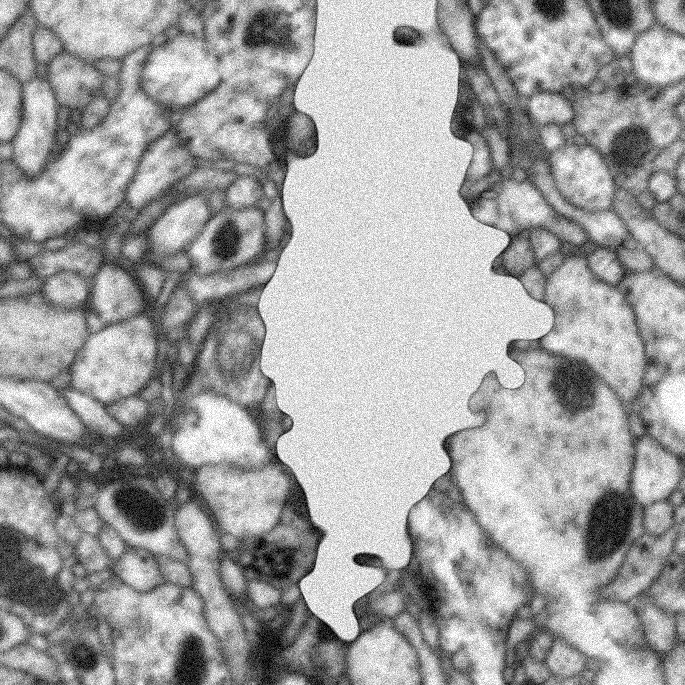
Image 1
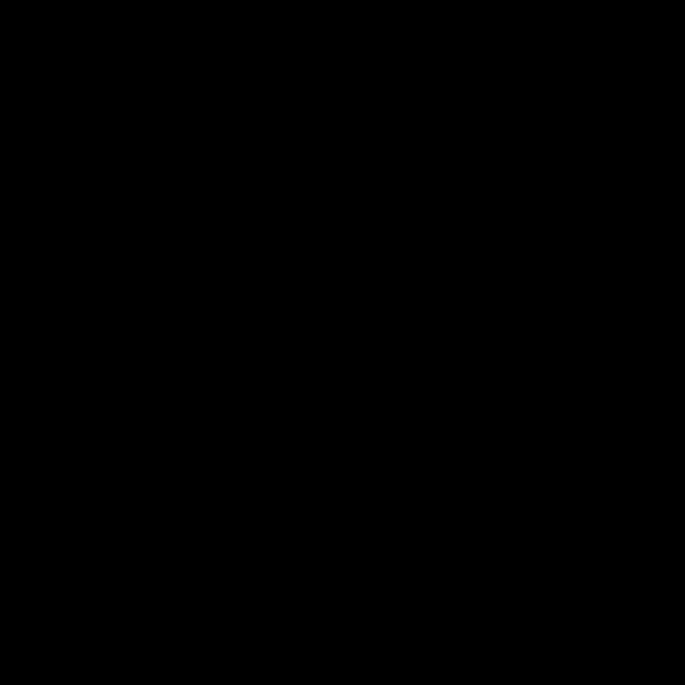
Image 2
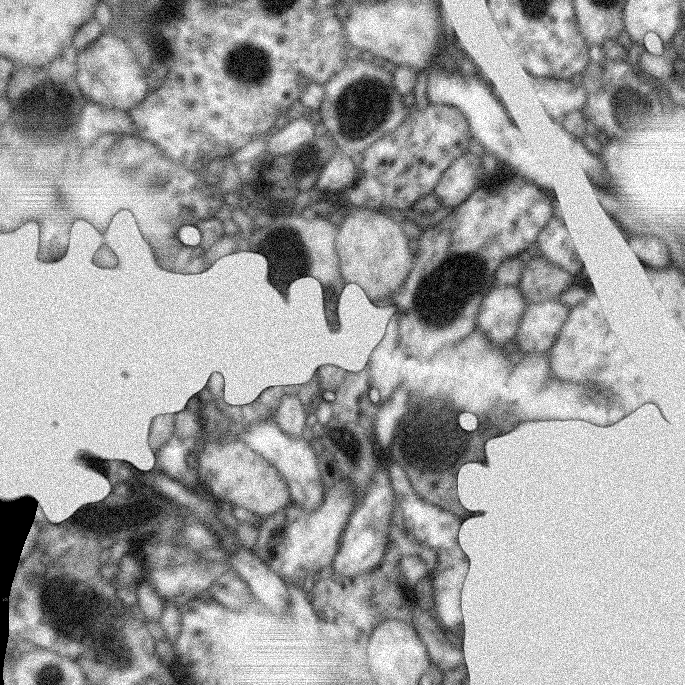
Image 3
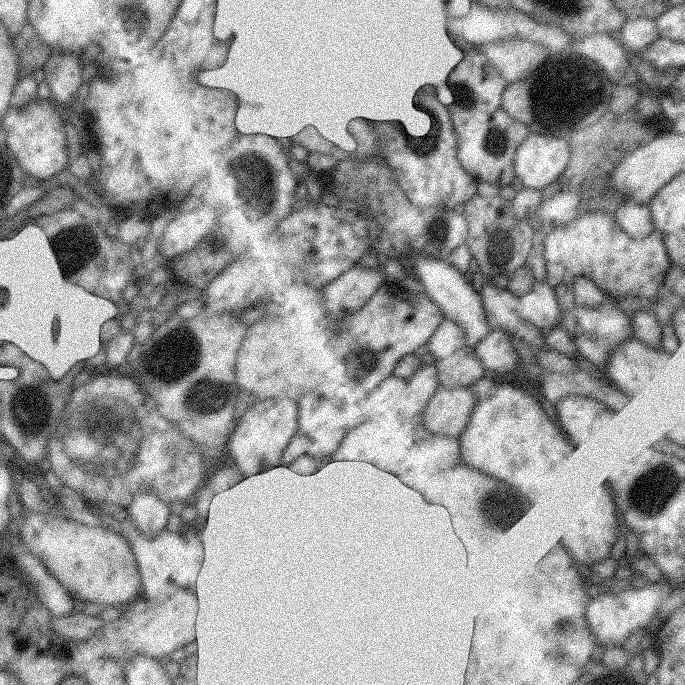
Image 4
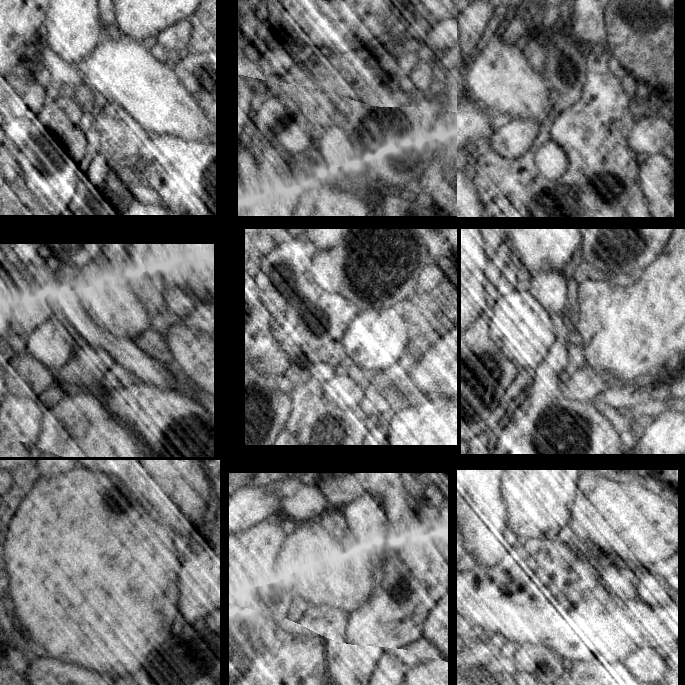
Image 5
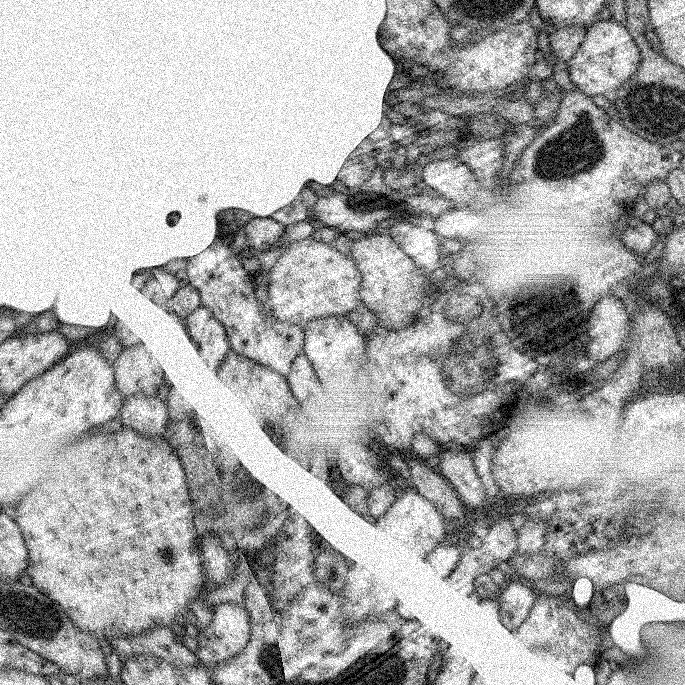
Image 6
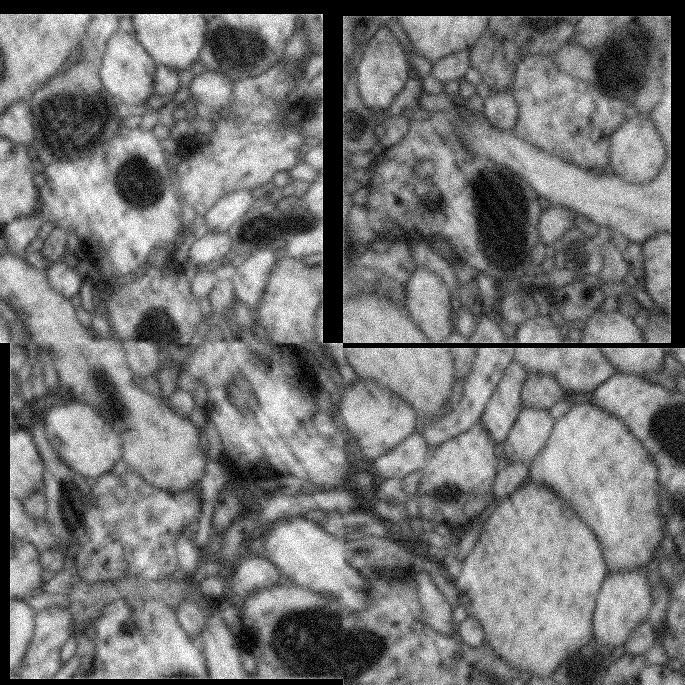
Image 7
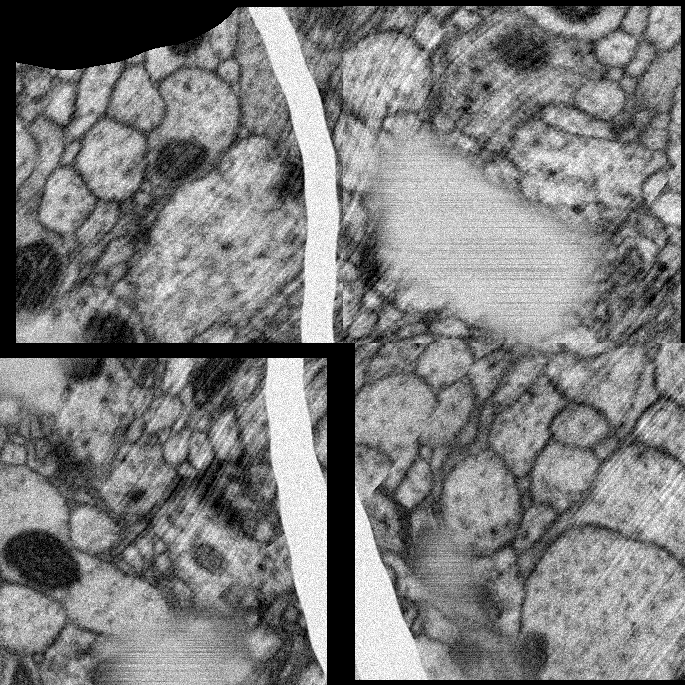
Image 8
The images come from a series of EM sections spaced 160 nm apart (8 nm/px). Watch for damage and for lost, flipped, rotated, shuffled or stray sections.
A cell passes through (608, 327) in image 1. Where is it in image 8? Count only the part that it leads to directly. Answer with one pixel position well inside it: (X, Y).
(645, 496)

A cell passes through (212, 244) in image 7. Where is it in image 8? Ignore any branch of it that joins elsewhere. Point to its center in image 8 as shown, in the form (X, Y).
(162, 414)

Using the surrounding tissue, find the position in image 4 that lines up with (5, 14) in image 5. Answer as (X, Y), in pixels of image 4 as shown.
(211, 48)

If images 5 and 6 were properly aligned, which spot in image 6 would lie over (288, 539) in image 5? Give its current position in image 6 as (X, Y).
(355, 243)

